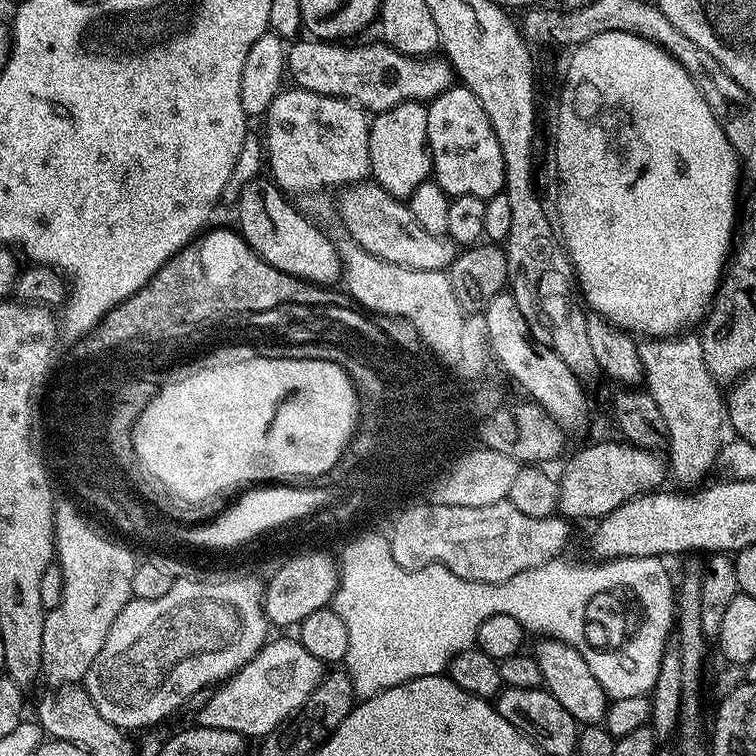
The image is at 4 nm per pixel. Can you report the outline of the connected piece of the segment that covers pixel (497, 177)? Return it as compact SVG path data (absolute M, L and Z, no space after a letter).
M463 86L447 88L445 92L430 101L427 110L428 150L432 153L432 176L437 186L449 197L474 194L483 200L505 191L502 146L498 146L498 138L494 138L494 126L490 126L490 118L486 118L486 110L482 110L482 102L474 98L472 91Z

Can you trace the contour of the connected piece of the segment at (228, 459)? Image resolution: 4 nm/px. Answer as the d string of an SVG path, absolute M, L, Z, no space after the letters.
M255 354L255 356L246 357L245 360L231 360L224 363L216 362L211 366L200 366L197 372L181 375L178 382L174 382L166 390L162 390L162 395L159 398L154 398L154 403L151 406L146 406L144 420L139 420L138 435L136 436L136 445L140 456L144 456L144 464L148 464L148 468L156 468L156 472L161 472L164 475L164 480L168 480L168 484L172 484L172 488L181 489L182 494L208 494L212 498L216 495L216 488L220 488L220 485L227 488L228 484L237 484L237 482L244 484L249 480L256 480L252 482L267 480L284 482L289 479L287 476L320 476L323 472L331 473L343 458L358 425L357 390L348 376L348 372L334 361L299 359L295 356Z

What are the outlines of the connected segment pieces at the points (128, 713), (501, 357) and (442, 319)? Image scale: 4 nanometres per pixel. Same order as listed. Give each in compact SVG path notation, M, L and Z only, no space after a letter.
M239 574L233 581L216 581L209 578L201 584L177 580L163 598L157 600L129 600L127 606L114 618L110 634L98 658L84 675L82 686L90 694L98 714L106 722L125 730L144 728L156 724L187 705L190 694L203 688L211 689L236 673L252 659L269 639L270 625L264 613L264 590L255 575Z
M511 291L499 292L484 308L482 319L484 319L484 328L488 331L488 342L492 346L493 354L496 355L501 366L529 392L527 395L549 412L561 428L571 430L571 428L582 427L588 420L588 396L580 386L581 377L573 374L570 366L562 362L562 358L554 349L549 348L547 344L536 343L529 336L526 318L522 318L522 310L518 310L518 302L514 302Z
M351 238L339 241L338 251L342 284L348 287L349 294L361 309L405 320L418 332L428 352L441 361L452 360L463 350L466 313L458 298L454 298L454 286L450 286L447 271L410 270L406 266L391 264L370 254Z

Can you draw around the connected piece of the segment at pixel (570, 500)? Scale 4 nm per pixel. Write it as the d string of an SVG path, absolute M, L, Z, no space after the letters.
M600 440L597 444L588 444L585 448L580 448L572 456L572 461L564 468L564 473L558 476L560 493L556 507L559 515L569 521L592 520L599 521L601 516L610 514L622 506L622 502L632 500L636 496L643 496L653 490L659 489L660 484L669 475L670 468L665 457L659 451L651 448L637 448L634 444L619 442L615 444L612 440Z

